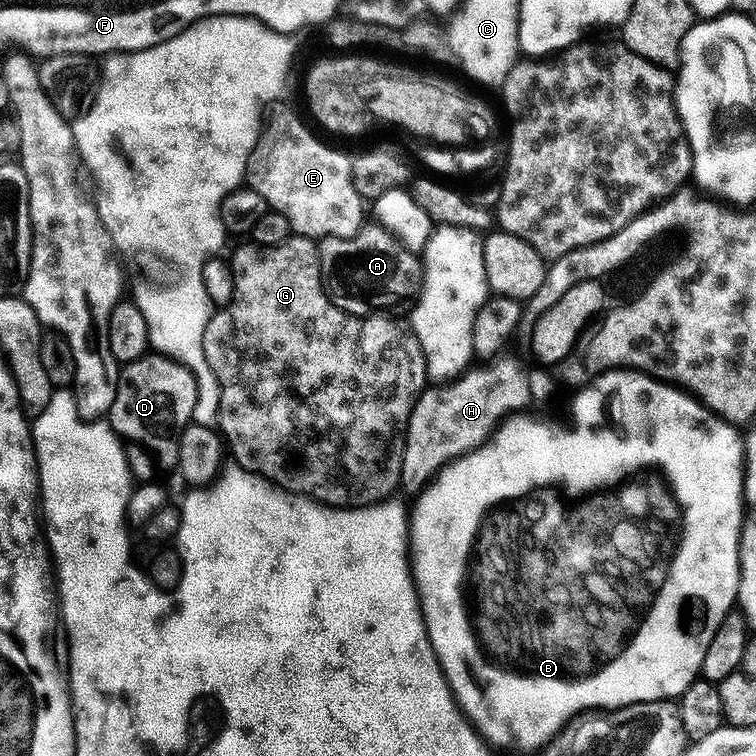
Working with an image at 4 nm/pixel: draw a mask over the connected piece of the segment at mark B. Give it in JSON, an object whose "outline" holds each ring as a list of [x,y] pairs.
{"outline":[[[613,370],[601,373],[595,379],[579,389],[572,400],[572,416],[576,419],[576,425],[572,432],[559,432],[548,424],[539,424],[531,420],[525,414],[516,414],[505,419],[492,433],[490,439],[481,444],[475,452],[468,452],[459,460],[447,464],[433,477],[432,483],[419,493],[418,504],[410,514],[410,563],[412,566],[412,578],[416,582],[416,595],[420,597],[420,613],[424,615],[424,625],[428,631],[428,637],[432,643],[434,654],[440,663],[440,669],[444,671],[444,677],[448,683],[448,689],[461,712],[468,718],[468,723],[480,733],[481,737],[489,745],[500,748],[536,748],[543,749],[546,744],[573,717],[589,710],[617,709],[621,705],[642,703],[644,701],[668,702],[673,698],[679,698],[701,675],[701,666],[706,655],[706,648],[710,640],[714,638],[724,620],[729,619],[728,612],[737,603],[737,592],[739,590],[739,544],[740,531],[746,517],[746,501],[744,498],[744,445],[745,441],[738,433],[730,432],[731,425],[727,419],[717,417],[708,408],[695,404],[696,400],[692,395],[679,387],[663,382],[657,382],[645,374],[633,374],[628,370]]]}

